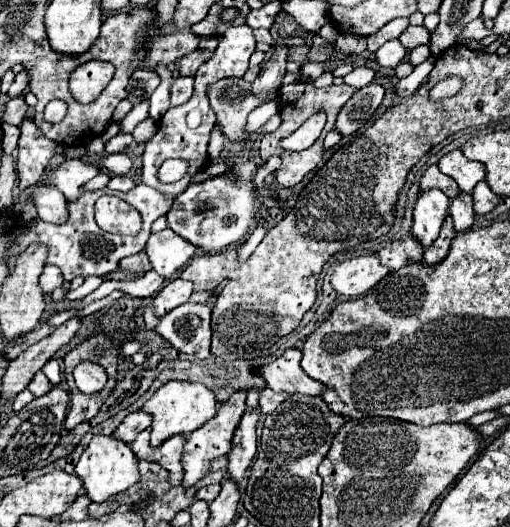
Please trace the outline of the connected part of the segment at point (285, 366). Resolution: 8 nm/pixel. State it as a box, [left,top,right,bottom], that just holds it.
[261,348,323,396]

